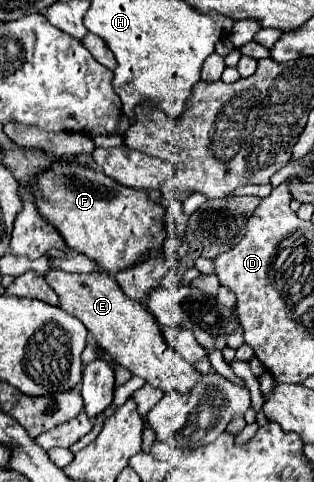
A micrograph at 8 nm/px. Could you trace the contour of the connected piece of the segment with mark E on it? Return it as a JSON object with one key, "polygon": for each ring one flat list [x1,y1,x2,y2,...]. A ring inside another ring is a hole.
{"polygon":[[51,268,45,274,45,280,57,292,59,308,79,318,89,334,97,338,97,344,135,376,145,378,147,384,163,392,189,392,195,386,195,382,199,380,195,368,181,356,177,356,177,352,169,348,169,344,165,344,163,328,155,322,147,308,143,308,143,304,137,300,129,300,107,272,101,270,87,274,69,274,65,270]]}

